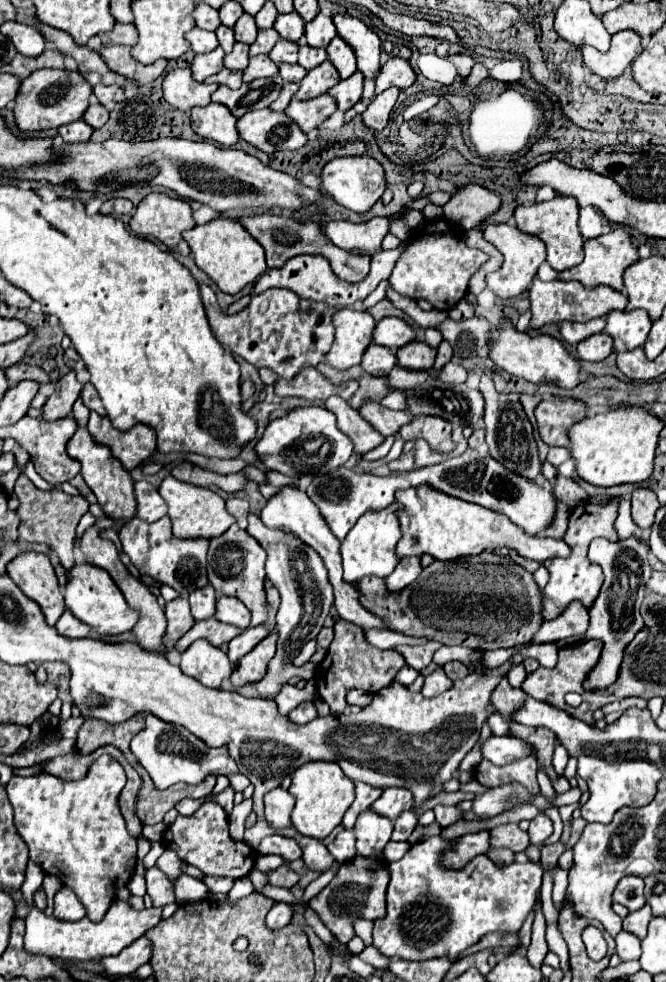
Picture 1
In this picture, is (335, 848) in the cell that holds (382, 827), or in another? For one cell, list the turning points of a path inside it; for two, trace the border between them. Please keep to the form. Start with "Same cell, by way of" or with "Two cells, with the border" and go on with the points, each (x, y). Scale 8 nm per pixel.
Two cells, with the border (353, 829), (356, 837), (355, 847), (358, 856)

